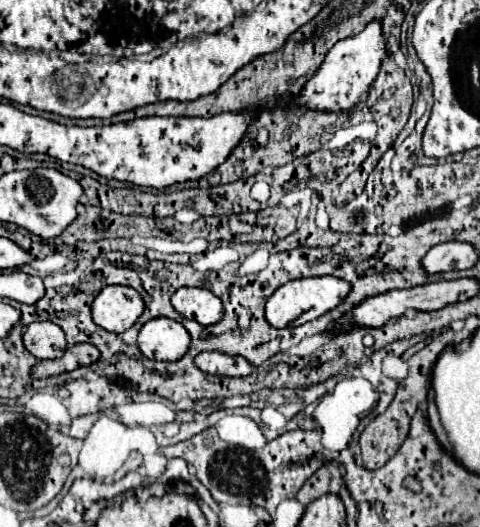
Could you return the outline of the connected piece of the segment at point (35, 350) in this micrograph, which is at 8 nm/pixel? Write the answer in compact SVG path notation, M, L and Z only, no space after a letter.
M48 320L46 322L34 322L26 328L24 346L38 360L60 358L68 348L62 328L48 322Z

